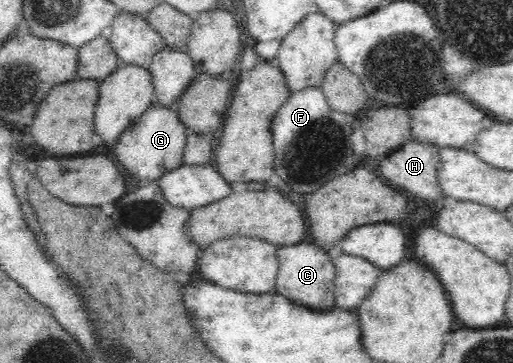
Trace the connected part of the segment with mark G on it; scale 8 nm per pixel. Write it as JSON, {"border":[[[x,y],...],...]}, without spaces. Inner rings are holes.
{"border":[[[152,103],[142,116],[120,134],[114,142],[113,158],[121,168],[139,182],[160,178],[166,172],[183,164],[183,152],[186,144],[187,128],[180,122],[177,103],[171,106],[160,106]]]}

